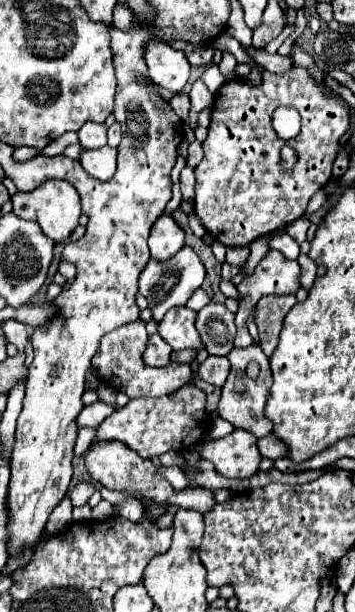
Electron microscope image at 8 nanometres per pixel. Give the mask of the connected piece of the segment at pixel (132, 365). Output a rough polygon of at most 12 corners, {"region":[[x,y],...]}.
{"region":[[146,321],[106,333],[92,359],[128,397],[162,397],[192,379],[188,363],[150,367]]}

